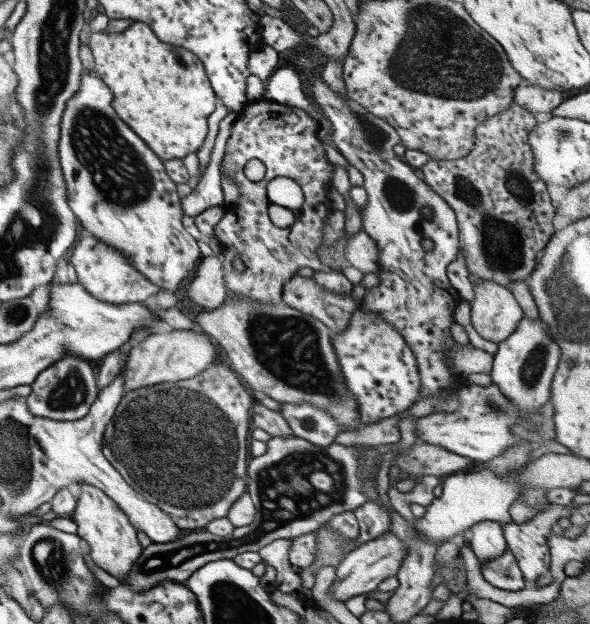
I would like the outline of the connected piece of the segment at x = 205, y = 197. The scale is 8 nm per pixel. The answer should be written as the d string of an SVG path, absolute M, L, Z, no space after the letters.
M229 112L218 123L218 132L214 139L213 148L207 168L200 175L196 187L185 197L180 198L183 216L195 218L208 207L215 207L223 202L218 169L224 157L224 149L231 131L231 124L237 119L238 112Z

